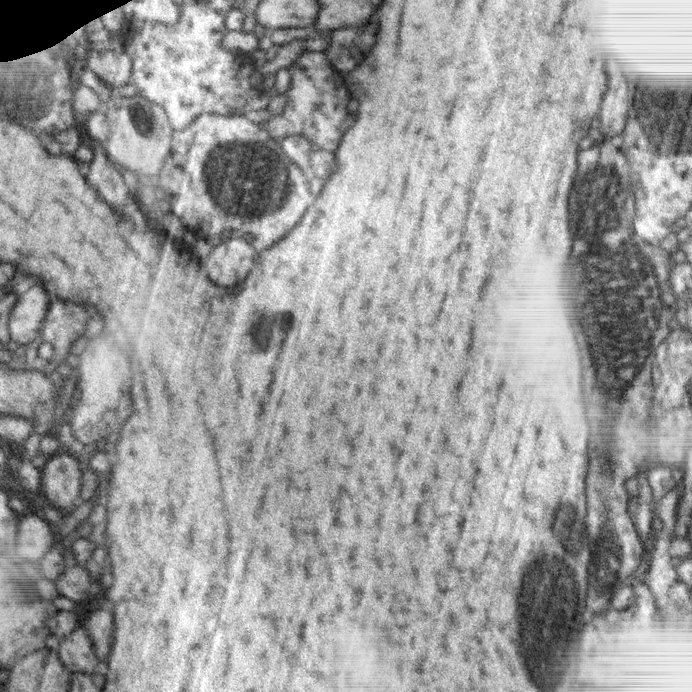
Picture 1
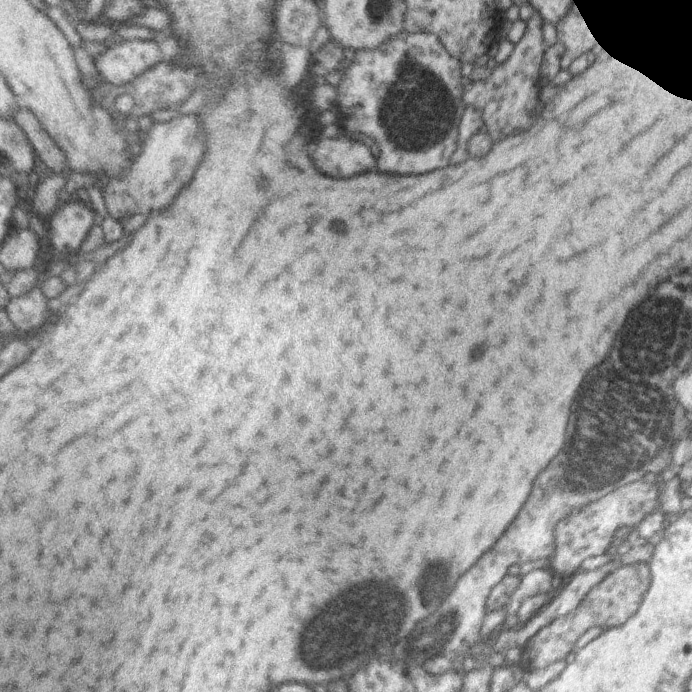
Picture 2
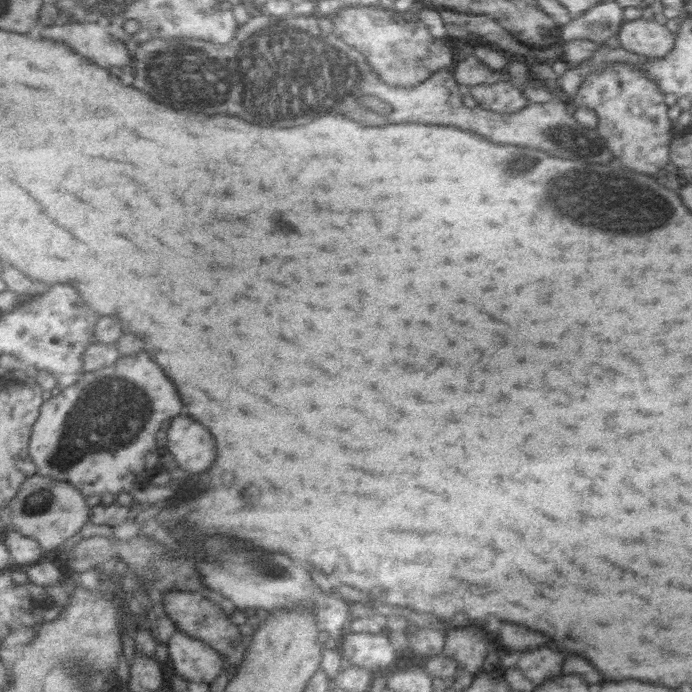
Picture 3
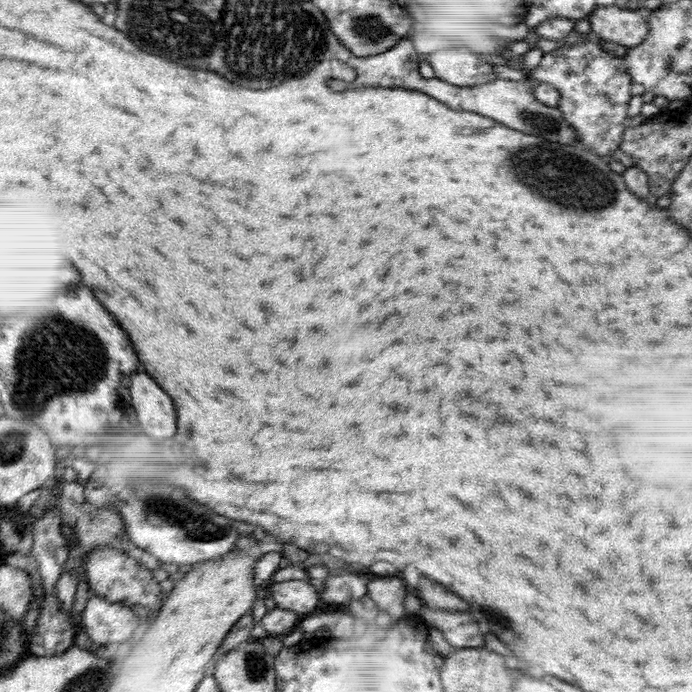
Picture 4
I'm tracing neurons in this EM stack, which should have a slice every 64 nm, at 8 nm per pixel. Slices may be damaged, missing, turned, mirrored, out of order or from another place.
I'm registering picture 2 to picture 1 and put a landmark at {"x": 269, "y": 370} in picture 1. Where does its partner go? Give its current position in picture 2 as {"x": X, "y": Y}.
{"x": 297, "y": 252}

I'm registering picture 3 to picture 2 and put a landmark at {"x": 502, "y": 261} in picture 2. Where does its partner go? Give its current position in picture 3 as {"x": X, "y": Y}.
{"x": 197, "y": 241}

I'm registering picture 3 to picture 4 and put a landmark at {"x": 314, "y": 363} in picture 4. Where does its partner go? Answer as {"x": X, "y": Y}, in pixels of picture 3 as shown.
{"x": 374, "y": 388}

